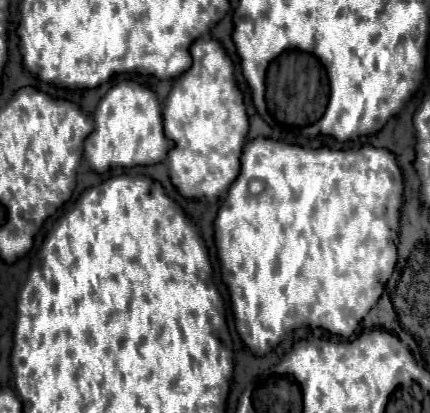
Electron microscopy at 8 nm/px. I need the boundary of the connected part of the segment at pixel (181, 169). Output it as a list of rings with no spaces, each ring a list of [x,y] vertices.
[[[198,39],[190,47],[192,55],[192,67],[174,79],[172,91],[166,97],[166,103],[162,107],[162,119],[164,119],[164,135],[172,141],[172,147],[168,149],[168,167],[170,167],[170,181],[176,187],[176,191],[184,199],[198,199],[198,201],[216,201],[224,195],[224,191],[230,187],[230,183],[236,179],[240,171],[240,151],[244,137],[248,133],[248,115],[244,109],[242,93],[238,91],[234,83],[234,67],[220,43],[214,39]]]

